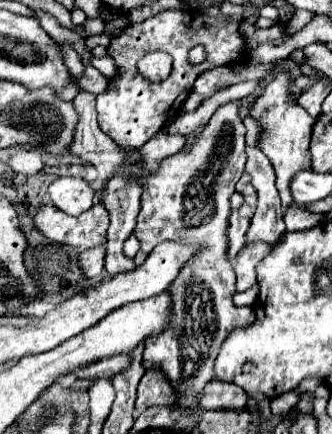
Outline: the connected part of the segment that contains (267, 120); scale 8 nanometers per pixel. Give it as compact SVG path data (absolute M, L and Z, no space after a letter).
M281 68L275 74L275 78L269 80L263 86L263 94L259 98L255 98L255 102L249 108L249 116L261 128L257 148L261 152L265 152L265 156L271 160L271 164L275 168L277 190L279 190L283 206L293 204L293 198L291 198L291 192L289 192L289 182L291 182L289 178L293 178L293 174L303 170L303 168L311 168L309 140L311 140L311 132L313 132L313 122L315 122L305 112L305 108L301 108L301 104L297 102L297 96L291 94L289 86L291 86L291 76L289 76L287 70Z

